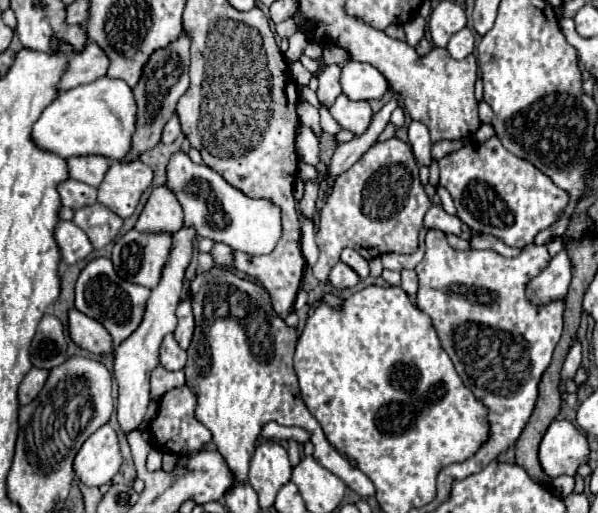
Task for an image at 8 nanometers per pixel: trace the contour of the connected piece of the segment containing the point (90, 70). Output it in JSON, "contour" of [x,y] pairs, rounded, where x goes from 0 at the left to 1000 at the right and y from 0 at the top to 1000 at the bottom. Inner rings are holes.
{"contour":[[[145,76],[142,96],[132,99],[115,119],[115,135],[102,154],[99,177],[112,177],[129,166],[152,162],[152,158],[179,146],[179,135],[182,135],[182,111],[156,76]]]}

